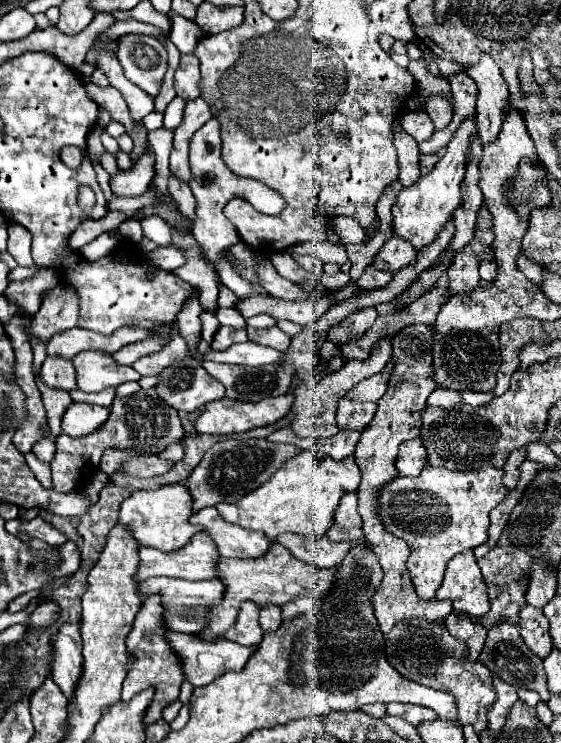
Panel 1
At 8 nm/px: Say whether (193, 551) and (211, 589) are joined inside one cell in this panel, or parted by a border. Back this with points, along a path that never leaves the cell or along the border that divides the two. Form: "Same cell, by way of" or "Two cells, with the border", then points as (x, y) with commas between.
Two cells, with the border (137, 583), (143, 582), (144, 580), (153, 577), (168, 577), (189, 581), (213, 580), (216, 577)

